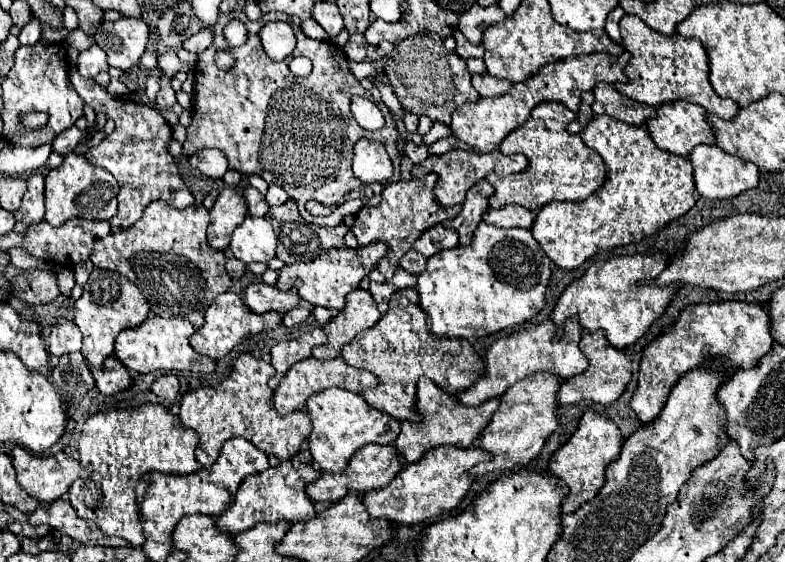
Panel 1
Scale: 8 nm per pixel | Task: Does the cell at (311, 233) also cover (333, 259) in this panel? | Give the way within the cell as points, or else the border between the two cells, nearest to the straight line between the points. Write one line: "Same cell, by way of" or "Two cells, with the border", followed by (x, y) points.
Two cells, with the border (286, 265), (300, 262), (311, 262), (314, 258), (323, 255), (323, 253), (327, 252), (329, 249), (340, 249), (345, 245)

